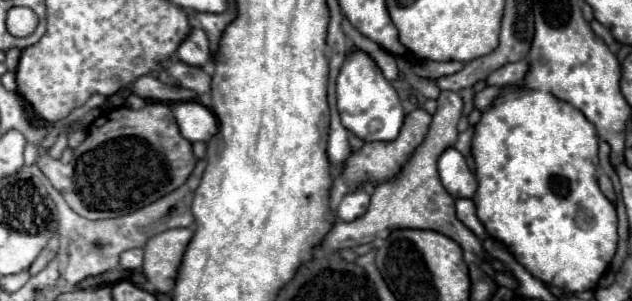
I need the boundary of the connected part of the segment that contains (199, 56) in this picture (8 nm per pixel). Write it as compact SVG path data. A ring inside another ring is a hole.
M195 27L195 29L191 31L191 35L179 45L177 57L179 57L179 61L183 61L183 63L187 63L187 65L203 67L203 65L211 59L209 41L207 41L205 31L201 31L201 29Z

